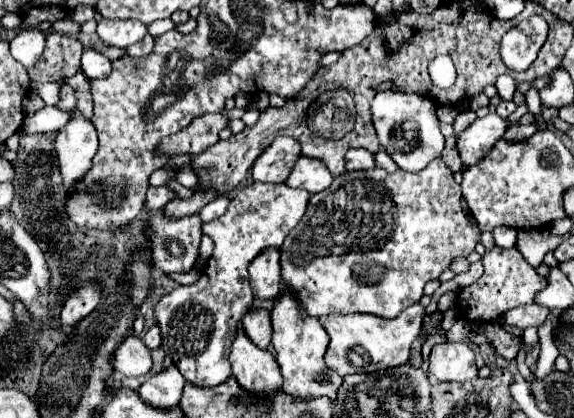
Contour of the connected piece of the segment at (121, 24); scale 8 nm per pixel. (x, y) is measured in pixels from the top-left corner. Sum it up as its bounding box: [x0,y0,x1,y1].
[98,19,148,47]

